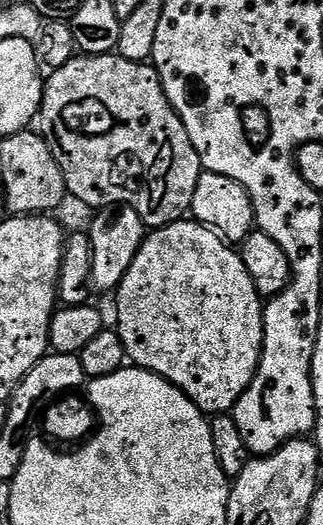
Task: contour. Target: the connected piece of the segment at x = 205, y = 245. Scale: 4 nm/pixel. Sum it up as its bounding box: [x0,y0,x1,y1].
[117,220,264,416]

